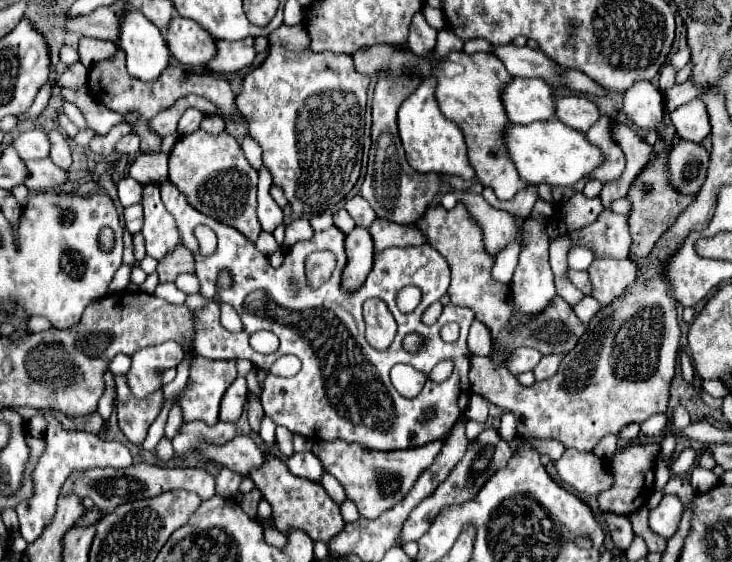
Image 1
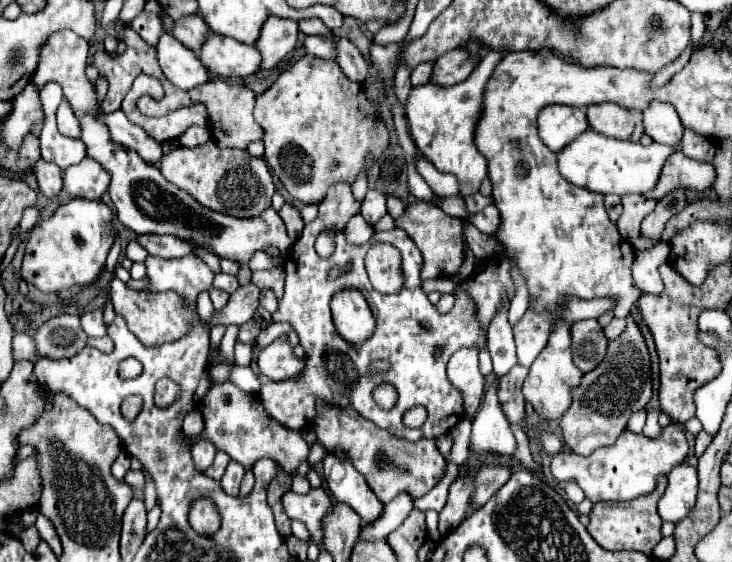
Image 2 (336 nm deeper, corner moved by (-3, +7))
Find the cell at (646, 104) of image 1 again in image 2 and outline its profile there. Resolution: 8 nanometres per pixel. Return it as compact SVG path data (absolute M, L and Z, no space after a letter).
M652 102L644 110L644 128L654 142L666 144L666 146L680 144L684 134L684 126L676 110L664 102Z

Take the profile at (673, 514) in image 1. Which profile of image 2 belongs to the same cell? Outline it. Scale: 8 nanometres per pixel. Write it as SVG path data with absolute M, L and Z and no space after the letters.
M682 462L672 468L668 474L668 486L664 496L658 502L658 514L662 520L680 522L696 502L698 492L698 478L696 468L688 462Z

